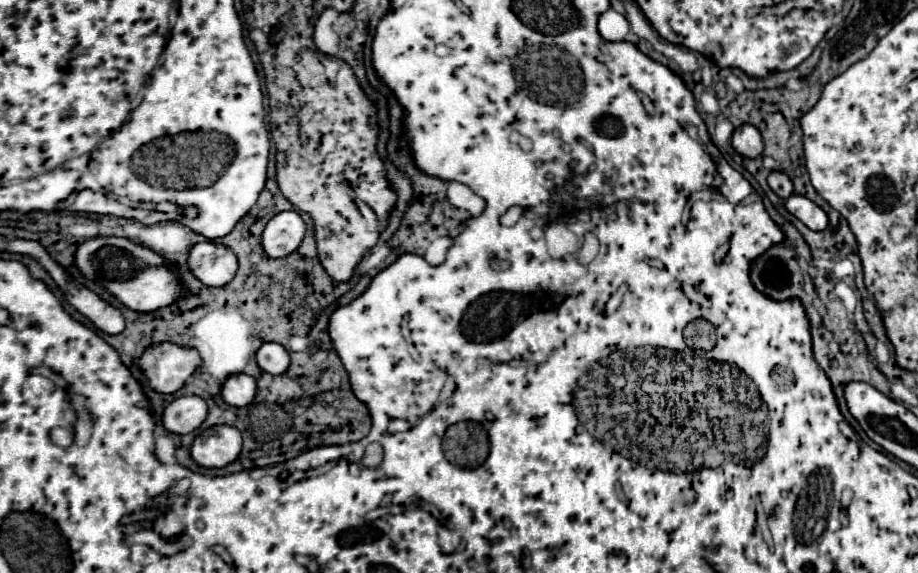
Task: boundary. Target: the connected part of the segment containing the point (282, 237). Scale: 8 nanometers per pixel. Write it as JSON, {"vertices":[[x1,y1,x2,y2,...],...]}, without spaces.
{"vertices":[[282,211,272,217,262,233,262,247,268,257,286,257,300,247,306,223,296,211]]}

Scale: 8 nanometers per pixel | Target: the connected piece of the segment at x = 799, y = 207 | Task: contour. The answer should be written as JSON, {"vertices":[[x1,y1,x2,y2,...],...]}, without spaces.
{"vertices":[[790,195,786,199,786,209,812,231,822,231,828,227,828,215,824,213,824,209,820,209,814,201,804,195]]}

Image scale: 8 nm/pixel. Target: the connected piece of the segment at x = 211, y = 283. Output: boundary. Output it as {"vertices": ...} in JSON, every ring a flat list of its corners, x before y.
{"vertices":[[204,241,192,247,188,265,192,273,208,287,222,287,234,279,238,271,238,257,226,245]]}

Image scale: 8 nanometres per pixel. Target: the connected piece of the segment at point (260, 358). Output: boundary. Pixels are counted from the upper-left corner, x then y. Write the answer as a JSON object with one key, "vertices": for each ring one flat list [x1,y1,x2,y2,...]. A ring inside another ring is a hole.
{"vertices":[[264,343,256,353,256,361,262,371,272,375,280,375,290,367,290,355,280,343]]}

